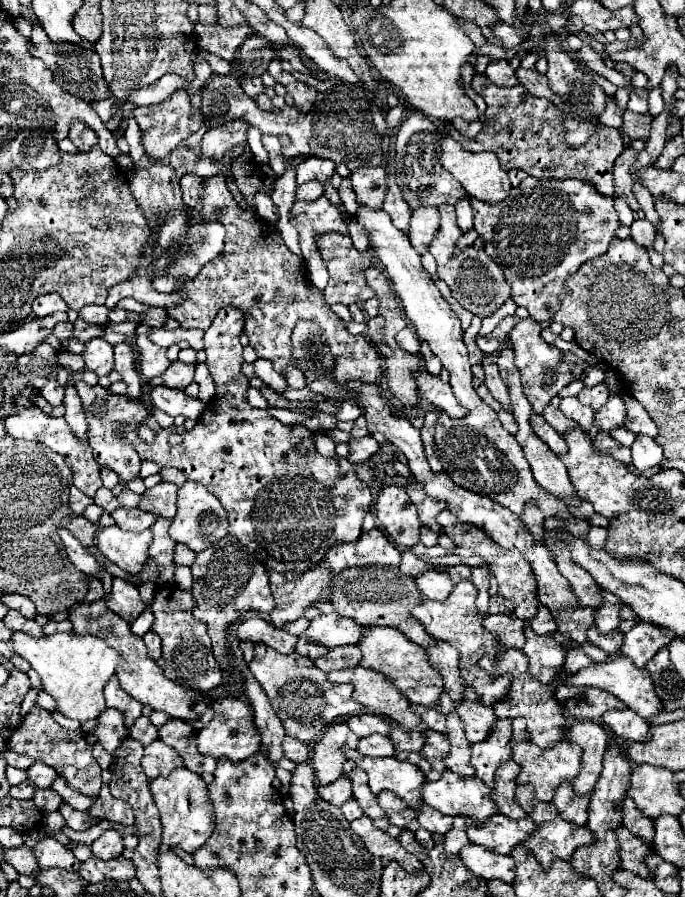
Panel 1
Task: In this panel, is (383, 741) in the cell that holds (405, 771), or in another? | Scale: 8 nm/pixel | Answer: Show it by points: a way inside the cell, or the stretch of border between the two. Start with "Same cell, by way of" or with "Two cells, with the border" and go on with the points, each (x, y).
Two cells, with the border (356, 749), (365, 756), (395, 757)

